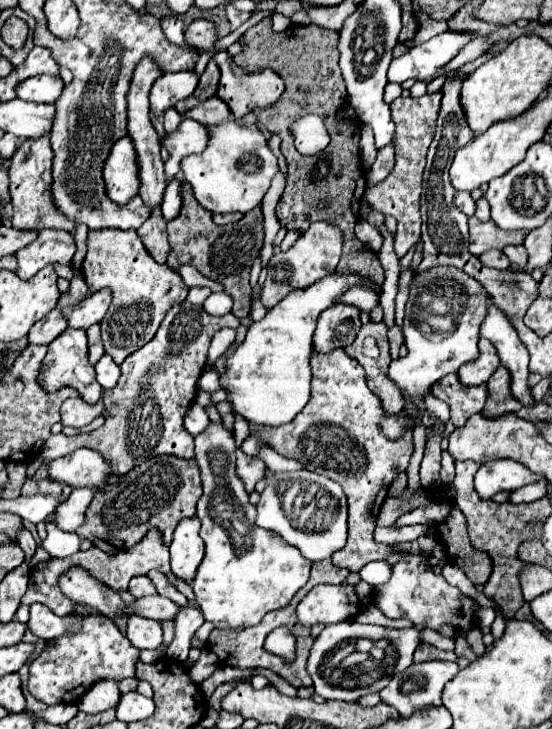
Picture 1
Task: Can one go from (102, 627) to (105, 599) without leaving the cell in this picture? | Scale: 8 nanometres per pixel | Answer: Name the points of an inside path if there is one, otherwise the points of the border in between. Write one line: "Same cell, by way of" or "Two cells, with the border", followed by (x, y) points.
Two cells, with the border (89, 611), (99, 612), (99, 614), (106, 616), (107, 618), (109, 618), (109, 620), (112, 620), (119, 627), (119, 630), (124, 635), (126, 635)

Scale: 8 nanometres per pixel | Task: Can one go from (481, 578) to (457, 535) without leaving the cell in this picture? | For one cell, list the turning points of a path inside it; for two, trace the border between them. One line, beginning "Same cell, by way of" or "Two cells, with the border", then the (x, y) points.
Same cell, by way of (468, 559)

